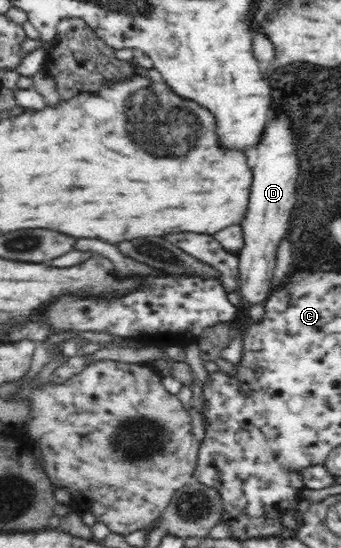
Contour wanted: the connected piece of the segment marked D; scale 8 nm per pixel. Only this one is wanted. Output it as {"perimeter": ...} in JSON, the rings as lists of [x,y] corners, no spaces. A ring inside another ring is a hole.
{"perimeter":[[[277,116],[273,122],[265,128],[261,142],[255,148],[255,156],[249,158],[249,166],[253,168],[253,188],[249,198],[249,210],[245,216],[243,226],[244,247],[237,254],[239,257],[239,286],[238,294],[241,295],[240,307],[247,310],[255,304],[263,305],[270,294],[271,279],[275,270],[275,258],[277,248],[289,224],[291,210],[297,202],[295,192],[295,178],[299,172],[299,161],[297,161],[297,149],[292,131],[289,130],[288,116]]]}

